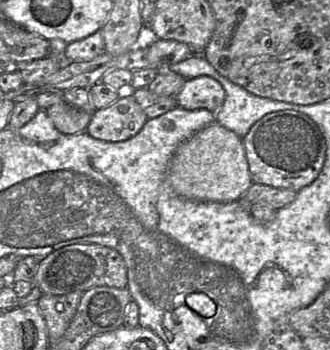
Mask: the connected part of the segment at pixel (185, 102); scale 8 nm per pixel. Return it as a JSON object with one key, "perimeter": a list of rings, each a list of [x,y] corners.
{"perimeter":[[[210,76],[187,79],[176,94],[177,106],[187,110],[207,109],[216,112],[224,103],[223,86]]]}

